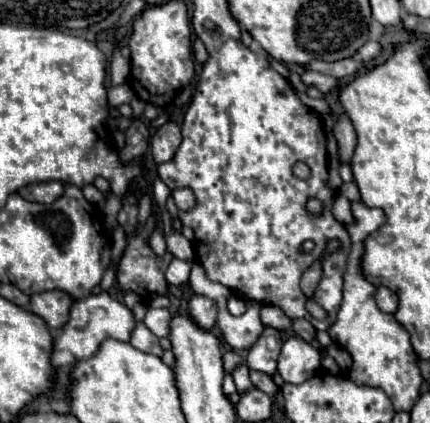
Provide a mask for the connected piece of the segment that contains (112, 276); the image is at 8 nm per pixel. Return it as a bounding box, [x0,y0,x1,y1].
[55,226,137,361]

